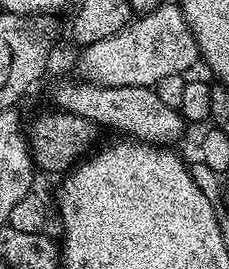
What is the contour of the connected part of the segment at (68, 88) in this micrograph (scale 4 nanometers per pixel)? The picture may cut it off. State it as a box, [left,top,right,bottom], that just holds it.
[53,81,187,145]

